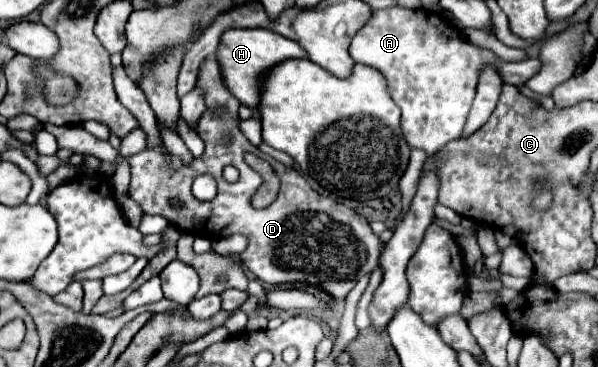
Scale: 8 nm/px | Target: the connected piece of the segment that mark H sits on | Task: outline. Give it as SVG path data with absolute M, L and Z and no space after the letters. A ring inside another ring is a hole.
M230 29L222 35L216 57L220 61L230 93L242 105L248 105L250 109L256 111L260 103L260 95L262 95L262 83L268 71L286 59L304 59L306 53L296 41L286 39L270 29Z

